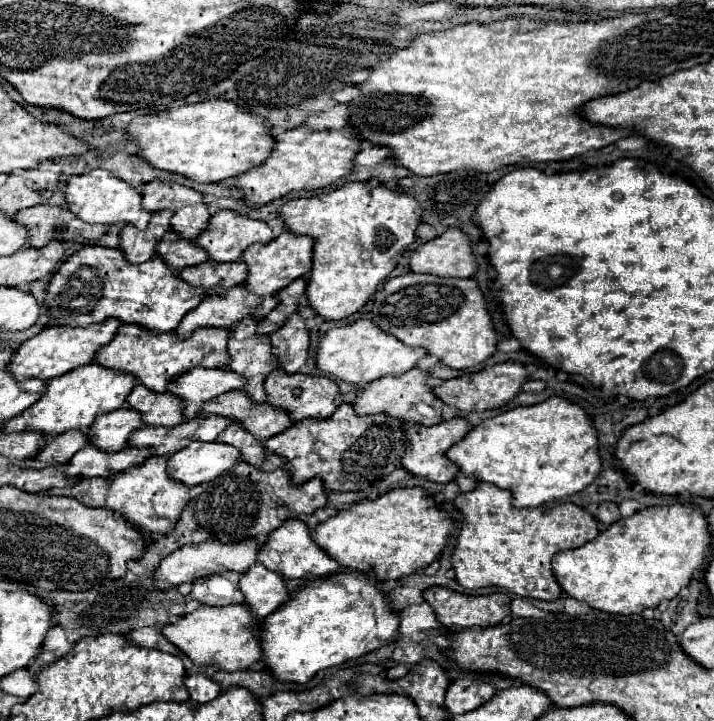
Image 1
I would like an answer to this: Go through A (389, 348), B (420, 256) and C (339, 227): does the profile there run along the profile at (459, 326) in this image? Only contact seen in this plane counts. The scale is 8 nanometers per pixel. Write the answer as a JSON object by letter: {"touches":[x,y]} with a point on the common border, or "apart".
{"A":{"touches":[395,336]},"B":{"touches":[439,275]},"C":{"touches":[379,286]}}

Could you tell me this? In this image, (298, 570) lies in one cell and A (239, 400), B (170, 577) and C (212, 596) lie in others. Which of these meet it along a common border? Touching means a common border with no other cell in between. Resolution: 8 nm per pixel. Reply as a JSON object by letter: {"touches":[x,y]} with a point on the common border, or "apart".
{"A":"apart","B":{"touches":[258,550]},"C":"apart"}

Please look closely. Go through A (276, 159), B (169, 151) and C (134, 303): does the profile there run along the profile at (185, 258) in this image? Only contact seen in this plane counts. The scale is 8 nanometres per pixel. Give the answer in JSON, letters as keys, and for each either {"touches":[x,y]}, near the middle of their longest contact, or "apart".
{"A":"apart","B":"apart","C":{"touches":[166,263]}}

